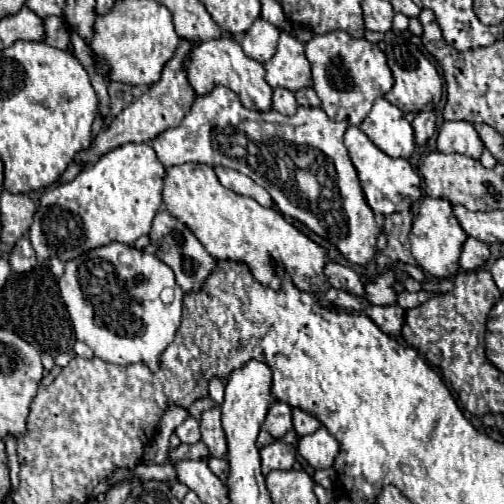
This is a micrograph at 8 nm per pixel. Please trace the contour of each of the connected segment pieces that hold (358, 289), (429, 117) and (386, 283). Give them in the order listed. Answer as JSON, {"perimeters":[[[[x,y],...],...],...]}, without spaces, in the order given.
{"perimeters":[[[[331,262],[331,264],[327,264],[327,266],[323,268],[323,274],[325,274],[325,278],[327,278],[329,282],[333,282],[333,284],[329,284],[329,286],[341,288],[341,290],[353,294],[353,296],[363,296],[363,282],[359,280],[359,276],[357,276],[351,268]]],[[[417,112],[413,120],[413,130],[415,130],[415,142],[425,144],[433,134],[435,134],[435,112]]],[[[387,269],[378,275],[377,280],[369,281],[365,285],[365,300],[372,305],[390,305],[397,302],[393,285],[396,282],[392,269]]]]}

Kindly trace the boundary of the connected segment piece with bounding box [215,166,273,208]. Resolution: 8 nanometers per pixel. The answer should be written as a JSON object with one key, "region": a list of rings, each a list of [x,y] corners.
{"region":[[[215,166],[215,174],[217,174],[219,182],[221,182],[225,188],[229,188],[229,190],[241,194],[241,196],[251,196],[251,198],[257,200],[261,206],[267,206],[267,208],[273,206],[273,200],[271,200],[271,196],[267,194],[267,190],[261,188],[259,184],[255,184],[255,182],[253,182],[251,178],[247,178],[245,174],[241,174],[241,172],[233,170],[233,168],[223,168],[223,166]]]}

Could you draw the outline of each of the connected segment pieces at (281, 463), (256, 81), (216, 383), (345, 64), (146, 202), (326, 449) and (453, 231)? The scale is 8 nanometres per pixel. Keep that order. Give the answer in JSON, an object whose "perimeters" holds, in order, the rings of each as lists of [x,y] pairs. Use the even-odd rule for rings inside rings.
{"perimeters":[[[[275,440],[269,446],[261,448],[261,470],[269,474],[271,470],[289,470],[295,464],[295,446]]],[[[217,38],[217,40],[207,40],[207,42],[195,44],[185,58],[185,70],[187,70],[189,84],[193,86],[193,90],[197,94],[205,94],[215,84],[223,84],[239,96],[243,106],[247,106],[251,110],[269,110],[271,108],[273,88],[265,82],[263,64],[245,56],[239,42],[233,38]]],[[[213,378],[209,382],[209,396],[211,400],[215,400],[217,404],[223,404],[223,396],[225,396],[225,384],[219,378]]],[[[341,30],[335,34],[313,36],[305,44],[305,54],[313,70],[313,90],[317,92],[325,114],[335,122],[345,120],[349,126],[359,126],[371,112],[375,98],[387,94],[393,86],[385,54],[365,38],[355,40]]],[[[125,144],[107,154],[103,154],[95,164],[83,168],[71,182],[51,186],[39,200],[39,208],[33,218],[33,226],[29,230],[29,242],[35,248],[39,262],[49,262],[51,258],[59,258],[61,262],[69,262],[83,252],[93,248],[101,248],[111,242],[123,242],[133,246],[139,236],[151,232],[153,216],[161,208],[161,188],[163,188],[165,168],[155,156],[151,144]]],[[[321,426],[315,434],[303,436],[297,444],[299,454],[315,468],[329,468],[339,452],[339,442]]],[[[425,198],[421,202],[419,214],[413,222],[413,230],[409,234],[409,240],[411,240],[411,254],[417,260],[417,264],[425,270],[425,274],[429,274],[433,278],[449,278],[449,276],[457,274],[461,246],[467,240],[467,234],[463,234],[463,228],[459,226],[457,218],[453,216],[451,204],[447,200]]]]}

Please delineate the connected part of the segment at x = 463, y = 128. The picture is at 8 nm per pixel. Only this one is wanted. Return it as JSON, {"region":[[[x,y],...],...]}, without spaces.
{"region":[[[445,122],[437,136],[437,150],[443,154],[463,154],[473,160],[479,160],[483,152],[483,142],[471,122]]]}

